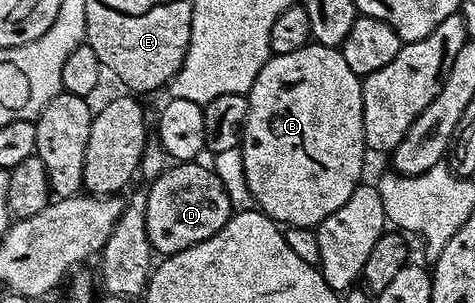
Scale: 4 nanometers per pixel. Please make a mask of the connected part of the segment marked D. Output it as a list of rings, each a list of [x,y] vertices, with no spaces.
[[[196,161],[173,164],[147,186],[146,235],[160,255],[186,251],[222,231],[232,217],[234,206],[224,181],[212,169]]]

